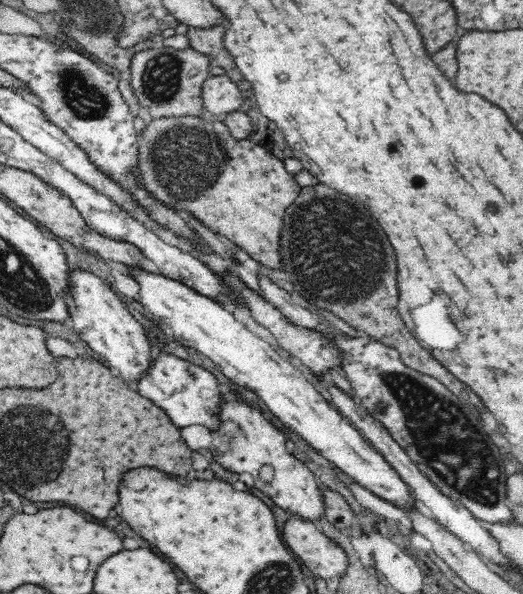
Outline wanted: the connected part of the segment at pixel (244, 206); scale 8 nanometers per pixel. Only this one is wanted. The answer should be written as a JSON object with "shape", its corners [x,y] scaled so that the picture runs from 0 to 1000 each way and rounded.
{"shape":[[[384,195],[293,199],[264,236],[264,273],[252,291],[289,328],[319,348],[350,362],[363,359],[386,379],[411,386],[424,404],[459,419],[465,431],[478,431],[507,449],[537,453],[541,362],[577,316],[564,295],[545,286],[541,269],[530,268],[509,246],[474,234],[451,236],[424,204],[396,205]]]}

